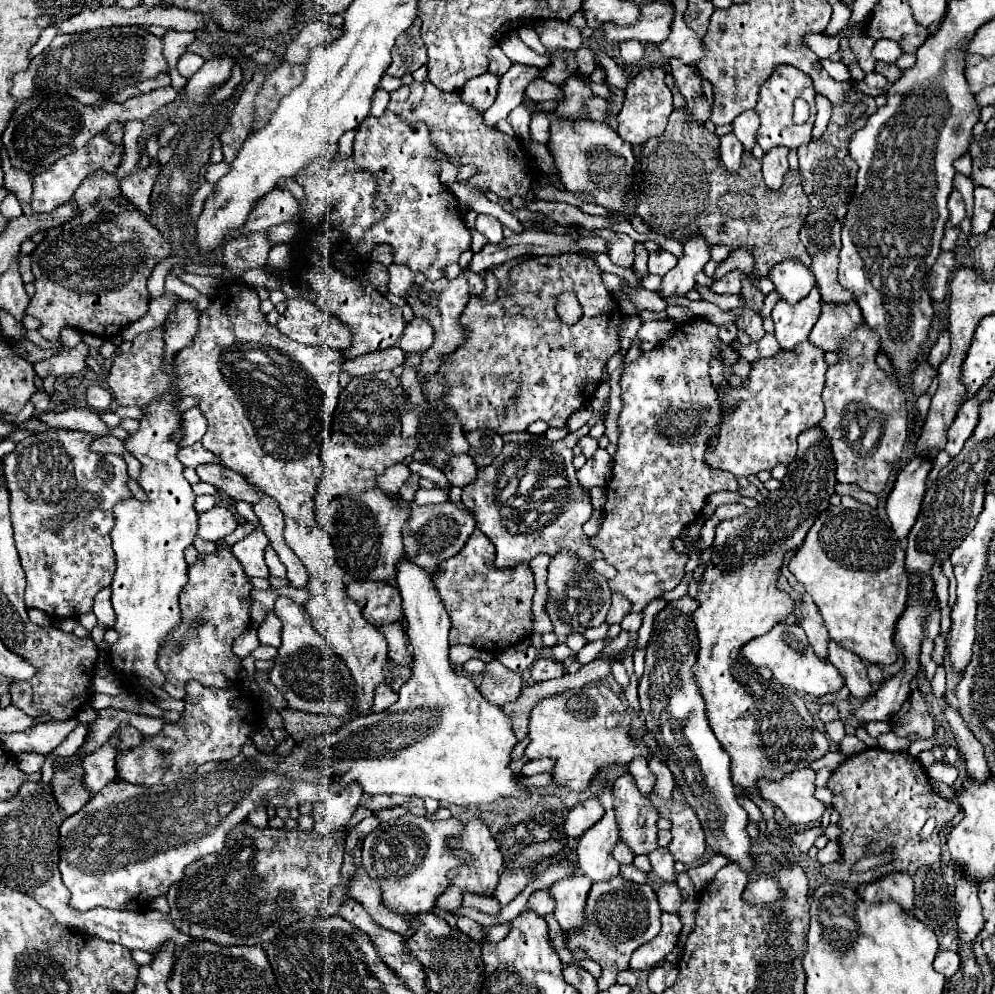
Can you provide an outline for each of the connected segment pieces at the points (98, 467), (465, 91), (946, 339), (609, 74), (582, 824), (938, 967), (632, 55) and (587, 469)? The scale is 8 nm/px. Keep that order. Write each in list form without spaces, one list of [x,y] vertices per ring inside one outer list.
[[[52,430],[52,432],[42,432],[36,436],[30,436],[26,440],[22,440],[20,444],[16,444],[14,452],[10,452],[2,464],[4,464],[4,478],[6,478],[6,486],[10,490],[10,516],[12,516],[12,526],[14,526],[14,540],[16,540],[16,550],[20,554],[20,562],[22,568],[26,572],[26,608],[38,608],[42,612],[46,612],[50,618],[62,620],[62,618],[80,618],[82,614],[92,612],[92,602],[94,596],[110,586],[112,582],[112,574],[116,568],[116,554],[112,550],[112,542],[110,542],[110,530],[114,528],[114,504],[130,498],[130,488],[128,488],[128,474],[126,474],[126,462],[122,460],[122,456],[114,456],[114,454],[94,454],[88,450],[92,442],[92,436],[84,434],[84,432],[76,432],[76,430]]]
[[[490,72],[470,78],[462,90],[460,90],[460,100],[478,112],[486,112],[492,102],[496,100],[496,90],[498,90],[498,78]]]
[[[944,328],[944,330],[938,334],[936,344],[932,346],[928,360],[932,362],[932,366],[936,366],[936,368],[938,368],[938,366],[940,366],[940,362],[948,356],[948,352],[950,352],[950,332],[948,332],[948,328]]]
[[[600,54],[598,60],[600,60],[602,68],[606,70],[606,82],[612,84],[612,86],[616,86],[616,88],[620,88],[620,90],[624,90],[624,88],[628,86],[628,82],[630,82],[630,76],[622,70],[622,66],[618,66],[618,64],[616,64],[610,56],[606,56],[606,54]]]
[[[594,798],[594,800],[586,800],[580,802],[578,806],[574,806],[564,822],[564,832],[572,838],[580,838],[590,826],[594,826],[600,818],[604,816],[604,808],[602,804]]]
[[[938,952],[934,960],[934,970],[944,974],[946,978],[954,976],[956,970],[960,968],[960,956],[956,952]]]
[[[628,40],[620,44],[620,58],[624,64],[636,64],[644,54],[644,44],[638,40]]]
[[[596,450],[596,454],[586,460],[586,464],[576,472],[576,478],[584,490],[590,490],[594,486],[606,486],[606,476],[610,474],[612,458],[606,450]]]

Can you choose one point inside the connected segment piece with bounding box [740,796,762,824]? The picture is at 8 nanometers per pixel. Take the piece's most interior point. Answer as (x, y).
(753, 811)

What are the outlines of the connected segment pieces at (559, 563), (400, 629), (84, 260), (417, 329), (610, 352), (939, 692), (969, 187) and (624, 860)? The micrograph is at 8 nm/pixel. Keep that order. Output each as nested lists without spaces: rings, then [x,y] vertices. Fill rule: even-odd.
[[[560,550],[546,574],[546,586],[548,586],[548,600],[546,600],[546,614],[552,620],[554,632],[558,636],[570,636],[570,634],[582,634],[586,628],[600,626],[606,620],[606,612],[610,608],[610,596],[612,590],[608,586],[608,580],[600,576],[596,570],[590,568],[590,562],[576,556],[572,550]]]
[[[402,622],[400,624],[388,624],[388,626],[382,626],[380,632],[386,636],[388,640],[388,656],[392,662],[396,662],[398,666],[410,666],[412,662],[412,656],[408,654],[408,638],[406,638],[406,632],[404,632],[404,626]]]
[[[94,174],[92,178],[86,178],[76,190],[74,202],[80,214],[64,222],[60,228],[48,230],[44,240],[36,244],[30,254],[32,272],[36,276],[36,294],[28,304],[32,310],[26,310],[26,314],[40,320],[42,326],[38,332],[50,342],[56,342],[60,338],[60,330],[64,328],[76,328],[104,340],[112,340],[118,332],[148,312],[150,296],[146,290],[146,280],[154,266],[170,256],[170,244],[134,204],[130,206],[120,192],[118,178],[112,174]]]
[[[414,318],[400,338],[400,348],[404,352],[424,352],[434,342],[434,328],[428,318]]]
[[[560,254],[560,256],[536,256],[524,264],[518,264],[518,266],[512,266],[510,270],[510,288],[508,290],[498,290],[498,300],[494,304],[490,302],[484,302],[482,298],[478,296],[470,296],[466,308],[464,308],[464,314],[460,316],[460,324],[462,328],[466,330],[466,338],[464,338],[464,344],[460,348],[456,348],[452,354],[448,354],[448,358],[444,358],[444,362],[438,366],[438,370],[434,374],[428,376],[428,380],[422,384],[422,392],[426,396],[428,402],[442,402],[446,408],[450,408],[456,418],[462,422],[462,428],[466,432],[470,430],[476,430],[476,428],[492,428],[496,430],[498,434],[508,434],[508,432],[522,432],[528,428],[528,424],[536,422],[536,420],[542,420],[554,428],[564,428],[566,426],[566,420],[576,412],[580,410],[582,406],[586,406],[590,402],[590,398],[594,396],[594,392],[598,390],[600,382],[602,382],[602,374],[604,374],[604,368],[606,368],[606,362],[610,356],[614,356],[616,352],[620,352],[620,322],[622,322],[622,312],[620,312],[620,306],[618,302],[614,300],[612,292],[606,290],[604,282],[602,282],[602,270],[600,266],[590,258],[590,256],[584,256],[584,254]],[[562,292],[574,292],[580,306],[582,306],[582,318],[576,322],[576,324],[564,324],[556,312],[556,304],[558,304],[558,296]]]
[[[944,665],[937,667],[931,686],[934,696],[937,698],[943,697],[946,691],[946,671]]]
[[[956,174],[954,186],[956,186],[956,190],[962,194],[962,198],[964,198],[964,202],[966,202],[966,212],[968,212],[968,216],[972,216],[972,210],[974,210],[974,196],[972,196],[974,182],[968,180],[968,178],[962,176],[962,174]]]
[[[618,842],[614,848],[614,858],[618,860],[618,864],[630,864],[634,860],[634,854],[624,842]]]

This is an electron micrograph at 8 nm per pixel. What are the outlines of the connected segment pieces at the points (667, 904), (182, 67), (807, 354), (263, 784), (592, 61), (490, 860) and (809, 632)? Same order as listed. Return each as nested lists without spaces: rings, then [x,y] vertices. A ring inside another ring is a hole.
[[[664,882],[656,894],[658,894],[660,908],[664,912],[672,912],[672,914],[678,912],[678,908],[682,904],[682,896],[680,896],[680,888],[674,882]]]
[[[186,52],[180,60],[178,60],[178,72],[184,76],[184,78],[190,78],[200,66],[204,64],[204,58],[202,56],[198,56],[198,54],[194,54],[194,52]]]
[[[808,340],[796,346],[796,350],[780,350],[772,358],[762,358],[752,362],[752,370],[748,376],[748,382],[742,390],[734,388],[728,394],[720,392],[720,400],[724,406],[724,418],[720,434],[712,440],[706,462],[710,468],[728,470],[734,476],[748,476],[758,474],[762,470],[772,470],[776,464],[790,464],[796,456],[796,438],[802,430],[814,426],[824,418],[824,402],[822,402],[822,388],[826,378],[826,362],[824,352],[816,346],[812,346]],[[728,406],[734,406],[732,412],[728,412]]]
[[[406,554],[396,564],[396,584],[402,594],[402,608],[406,616],[406,632],[410,644],[414,646],[412,676],[398,690],[396,704],[386,712],[356,716],[342,724],[340,730],[304,738],[296,742],[288,756],[280,754],[278,748],[272,752],[258,752],[254,758],[242,754],[220,760],[206,762],[196,768],[196,774],[182,778],[168,786],[136,786],[130,782],[114,780],[104,790],[100,790],[82,810],[68,816],[60,826],[60,872],[62,882],[70,890],[70,906],[78,912],[92,910],[96,906],[112,910],[140,912],[146,908],[148,900],[168,894],[168,888],[184,876],[184,868],[194,860],[220,852],[224,848],[228,832],[242,824],[248,814],[258,806],[284,806],[286,810],[300,806],[302,802],[320,802],[328,798],[328,790],[334,794],[342,792],[352,782],[358,782],[364,794],[400,794],[434,798],[444,804],[470,806],[488,804],[502,796],[526,798],[526,790],[514,782],[514,772],[508,770],[510,750],[516,744],[510,718],[502,708],[486,702],[474,682],[464,674],[452,670],[448,660],[448,630],[450,618],[444,610],[444,602],[436,592],[436,584],[428,578],[428,572],[416,566]],[[332,768],[334,778],[330,784],[304,782],[300,774],[304,770],[324,770]]]
[[[580,48],[576,54],[576,60],[578,65],[578,76],[580,76],[580,78],[589,76],[591,72],[594,71],[594,68],[597,66],[595,53],[590,48]]]
[[[468,820],[464,824],[464,834],[460,834],[458,840],[452,840],[450,846],[460,846],[474,856],[472,866],[462,866],[462,870],[452,870],[448,874],[450,884],[458,886],[462,892],[466,890],[490,898],[500,878],[502,852],[490,836],[488,826],[482,820]]]
[[[808,594],[802,598],[802,622],[800,622],[800,626],[804,628],[808,642],[812,644],[818,658],[828,660],[828,642],[830,642],[828,630],[822,622],[822,616],[820,616],[816,604],[812,602],[812,598],[808,598]]]

